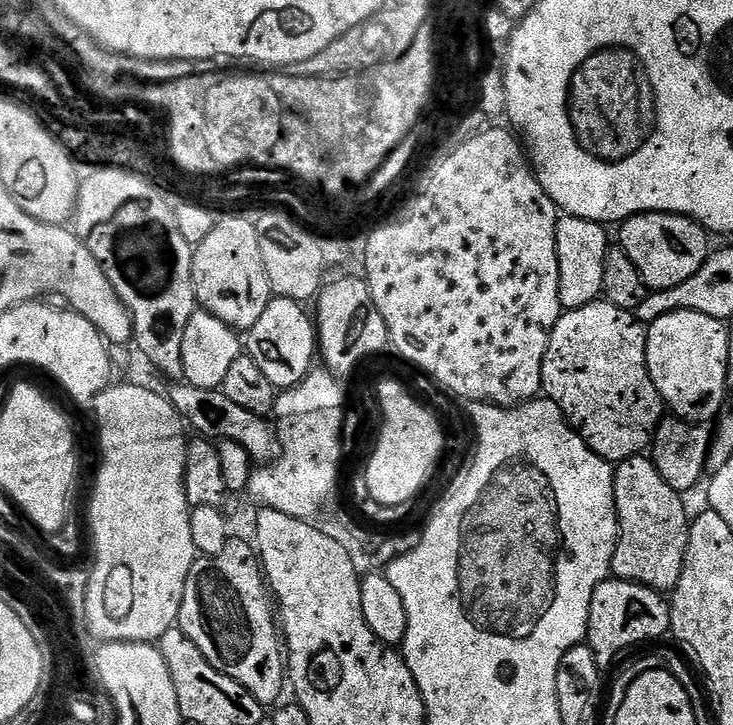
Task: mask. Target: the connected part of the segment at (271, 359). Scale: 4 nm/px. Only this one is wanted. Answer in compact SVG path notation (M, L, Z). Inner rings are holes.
M276 296L266 306L266 310L262 313L262 318L258 318L258 322L254 322L254 326L247 329L246 332L246 352L254 358L254 362L258 362L258 366L262 370L262 374L266 374L266 378L270 378L270 382L278 390L287 390L296 384L302 383L313 371L315 361L318 356L318 341L316 338L316 325L313 317L310 315L303 303L299 300L291 300L290 298L282 298Z

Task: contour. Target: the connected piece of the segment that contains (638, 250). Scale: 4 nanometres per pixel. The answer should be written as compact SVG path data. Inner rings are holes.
M643 212L632 216L619 225L619 247L638 266L638 274L647 282L649 289L670 290L682 286L686 278L694 278L708 261L709 233L688 216L675 216L672 212Z

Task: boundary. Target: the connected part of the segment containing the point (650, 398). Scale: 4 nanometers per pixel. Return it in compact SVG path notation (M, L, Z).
M603 298L581 308L567 309L558 318L558 322L550 334L550 342L546 346L546 358L542 362L542 382L544 383L543 395L559 406L564 417L572 425L572 429L586 442L586 446L590 446L590 450L594 450L596 456L600 456L603 460L609 462L619 462L628 460L632 456L641 455L651 445L652 435L655 434L656 427L660 425L661 420L665 419L666 416L665 402L660 397L660 391L657 390L650 378L650 370L648 369L648 334L645 325L641 324L633 313L622 310L618 306L608 303Z

